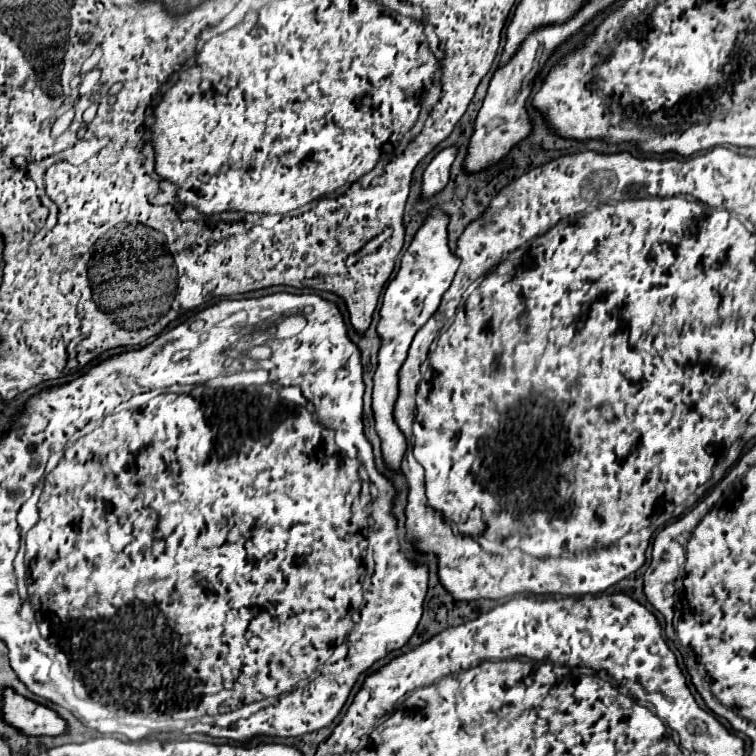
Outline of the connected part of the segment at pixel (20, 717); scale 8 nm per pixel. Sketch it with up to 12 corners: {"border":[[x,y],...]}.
{"border":[[3,690],[3,720],[27,736],[63,736],[55,710]]}

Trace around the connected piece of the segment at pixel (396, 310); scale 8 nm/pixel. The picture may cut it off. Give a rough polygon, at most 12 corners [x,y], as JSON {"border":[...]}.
{"border":[[427,212],[385,290],[375,428],[387,466],[407,448],[397,372],[459,268],[447,212]]}

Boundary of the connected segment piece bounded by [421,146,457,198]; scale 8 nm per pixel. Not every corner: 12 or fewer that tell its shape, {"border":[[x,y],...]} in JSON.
{"border":[[457,146],[443,148],[423,174],[423,198],[445,188]]}

